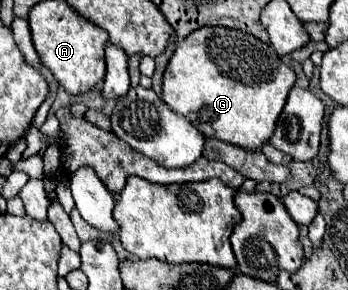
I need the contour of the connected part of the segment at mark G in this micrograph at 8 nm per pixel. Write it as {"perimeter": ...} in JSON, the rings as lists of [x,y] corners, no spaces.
{"perimeter":[[[204,27],[198,29],[196,33],[190,33],[186,39],[178,43],[164,71],[162,99],[164,103],[168,103],[168,107],[174,113],[192,121],[204,137],[214,137],[218,141],[254,151],[270,141],[278,115],[286,105],[294,81],[296,81],[296,73],[280,61],[272,45],[262,43],[260,39],[248,33],[240,33],[224,27]]]}

